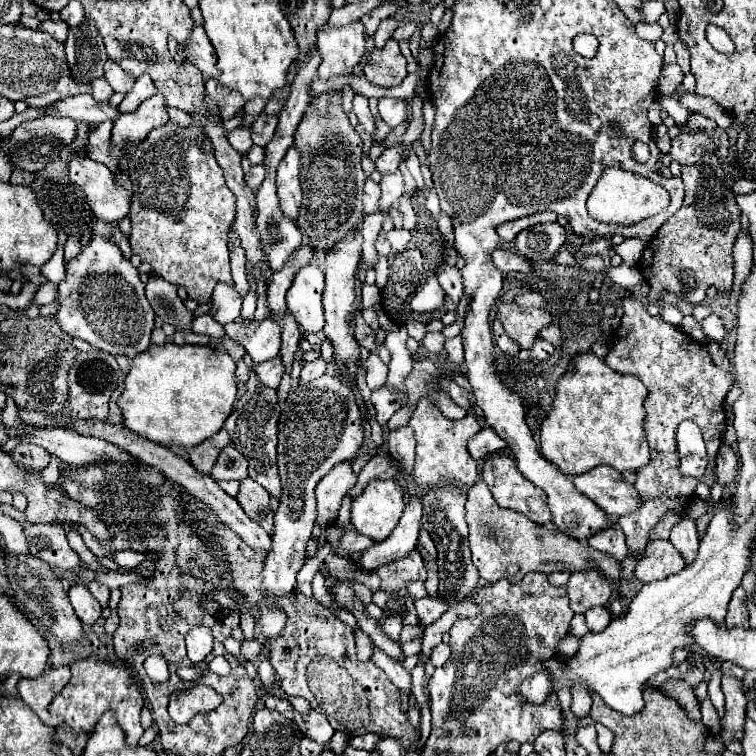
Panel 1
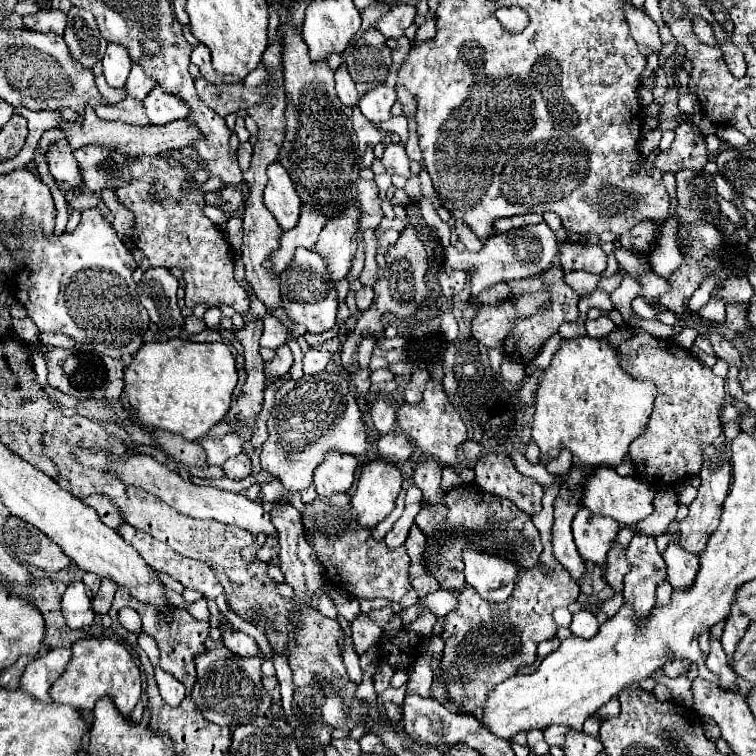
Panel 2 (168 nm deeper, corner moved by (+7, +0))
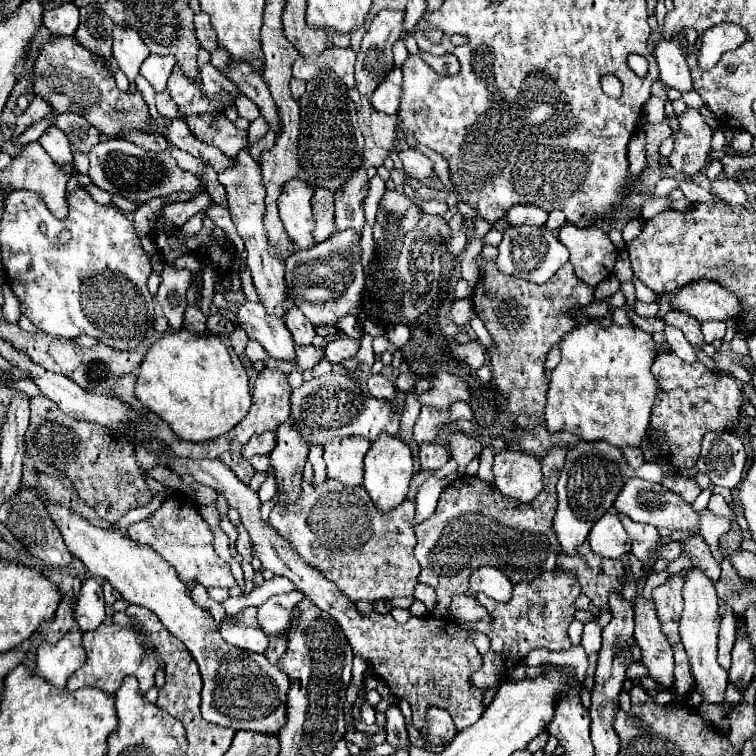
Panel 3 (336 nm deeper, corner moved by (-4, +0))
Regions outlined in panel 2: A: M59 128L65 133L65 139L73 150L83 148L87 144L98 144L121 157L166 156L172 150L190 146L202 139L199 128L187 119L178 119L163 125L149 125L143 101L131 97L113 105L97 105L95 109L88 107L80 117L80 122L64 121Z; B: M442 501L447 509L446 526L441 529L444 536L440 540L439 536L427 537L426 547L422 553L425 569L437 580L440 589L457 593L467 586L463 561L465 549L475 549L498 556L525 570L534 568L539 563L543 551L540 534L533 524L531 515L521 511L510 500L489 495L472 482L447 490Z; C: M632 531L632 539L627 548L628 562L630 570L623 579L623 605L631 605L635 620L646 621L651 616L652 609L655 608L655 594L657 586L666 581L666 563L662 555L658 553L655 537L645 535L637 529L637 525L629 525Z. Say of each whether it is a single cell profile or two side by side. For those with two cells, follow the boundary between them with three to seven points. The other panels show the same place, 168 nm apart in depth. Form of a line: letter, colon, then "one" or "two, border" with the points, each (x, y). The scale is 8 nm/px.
A: two, border (95, 109), (94, 112), (102, 119), (118, 120), (138, 126), (149, 125)
B: one
C: one

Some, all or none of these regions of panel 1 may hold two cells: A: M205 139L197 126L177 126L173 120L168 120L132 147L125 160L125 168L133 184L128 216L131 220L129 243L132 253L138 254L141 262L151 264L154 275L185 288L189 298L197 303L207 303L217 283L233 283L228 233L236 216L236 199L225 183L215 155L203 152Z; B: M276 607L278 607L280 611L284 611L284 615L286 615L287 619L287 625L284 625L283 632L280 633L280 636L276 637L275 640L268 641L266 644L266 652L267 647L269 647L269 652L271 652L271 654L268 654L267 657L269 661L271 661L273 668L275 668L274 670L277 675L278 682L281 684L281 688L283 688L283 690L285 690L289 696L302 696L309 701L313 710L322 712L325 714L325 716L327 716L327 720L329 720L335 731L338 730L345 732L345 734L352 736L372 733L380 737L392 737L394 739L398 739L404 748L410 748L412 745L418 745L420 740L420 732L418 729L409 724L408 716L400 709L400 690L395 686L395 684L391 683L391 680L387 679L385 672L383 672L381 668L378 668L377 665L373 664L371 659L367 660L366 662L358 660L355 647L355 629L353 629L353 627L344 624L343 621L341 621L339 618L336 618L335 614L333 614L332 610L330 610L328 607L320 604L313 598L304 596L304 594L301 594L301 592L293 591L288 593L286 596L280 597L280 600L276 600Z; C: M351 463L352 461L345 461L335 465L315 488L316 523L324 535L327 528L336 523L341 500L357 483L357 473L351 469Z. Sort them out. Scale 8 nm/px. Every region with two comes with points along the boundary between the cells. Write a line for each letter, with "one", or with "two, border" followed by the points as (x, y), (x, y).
A: one
B: one
C: one

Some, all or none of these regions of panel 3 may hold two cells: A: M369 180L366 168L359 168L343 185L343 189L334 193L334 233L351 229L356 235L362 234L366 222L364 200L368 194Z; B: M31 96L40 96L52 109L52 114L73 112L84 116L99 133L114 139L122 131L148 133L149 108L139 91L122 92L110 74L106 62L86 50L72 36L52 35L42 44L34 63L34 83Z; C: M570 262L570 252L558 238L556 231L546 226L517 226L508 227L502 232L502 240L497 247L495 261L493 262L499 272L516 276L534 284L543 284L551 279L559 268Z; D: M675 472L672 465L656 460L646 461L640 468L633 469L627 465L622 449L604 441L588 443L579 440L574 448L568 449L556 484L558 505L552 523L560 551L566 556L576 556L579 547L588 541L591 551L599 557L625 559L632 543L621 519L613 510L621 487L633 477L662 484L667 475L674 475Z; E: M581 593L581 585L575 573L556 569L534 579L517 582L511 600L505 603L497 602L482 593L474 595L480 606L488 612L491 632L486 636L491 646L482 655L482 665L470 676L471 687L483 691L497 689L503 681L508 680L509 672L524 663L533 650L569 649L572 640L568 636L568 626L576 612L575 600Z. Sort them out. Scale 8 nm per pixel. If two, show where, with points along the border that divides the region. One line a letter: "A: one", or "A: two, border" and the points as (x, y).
A: one
B: one
C: one
D: two, border (612, 510), (607, 510), (590, 527), (586, 535), (587, 540)
E: one

